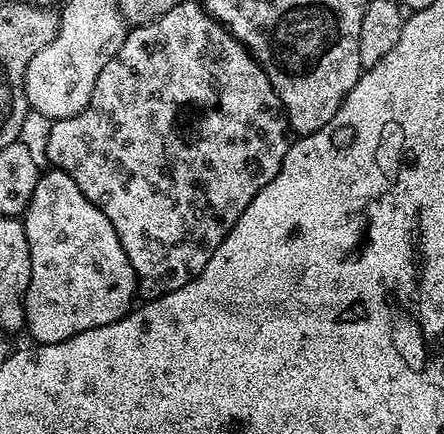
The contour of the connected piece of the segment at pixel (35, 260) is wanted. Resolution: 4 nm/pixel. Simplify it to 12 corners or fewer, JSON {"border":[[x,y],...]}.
{"border":[[56,167],[23,220],[25,329],[63,343],[123,319],[137,273]]}

